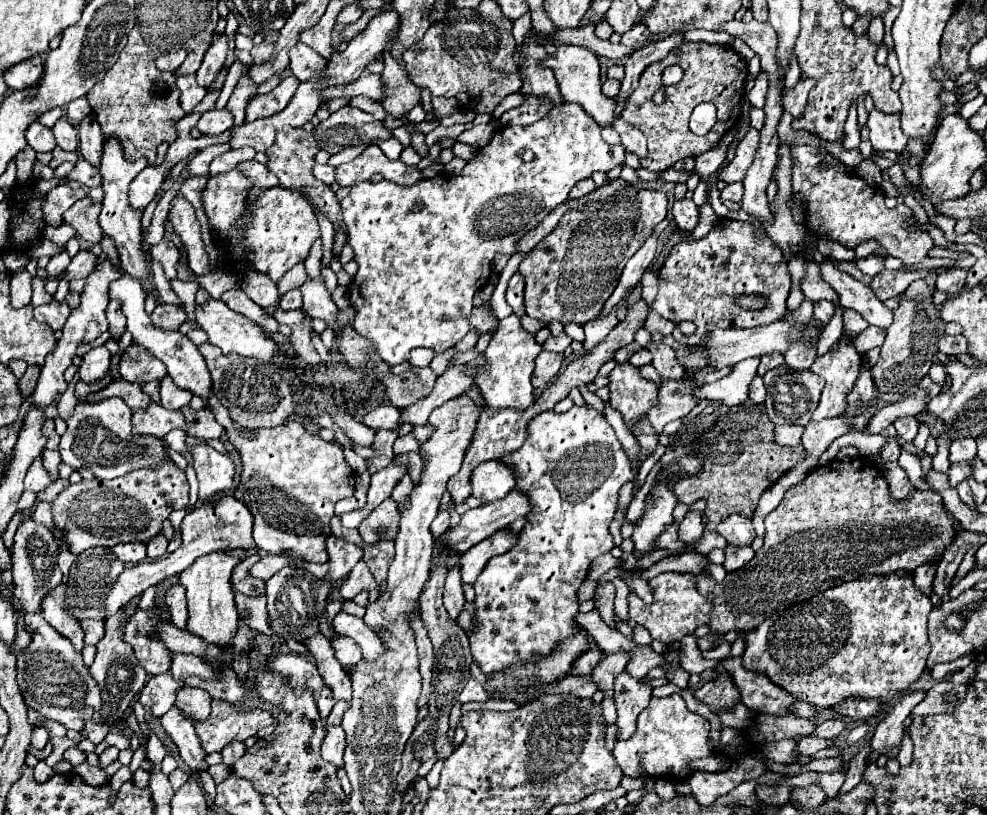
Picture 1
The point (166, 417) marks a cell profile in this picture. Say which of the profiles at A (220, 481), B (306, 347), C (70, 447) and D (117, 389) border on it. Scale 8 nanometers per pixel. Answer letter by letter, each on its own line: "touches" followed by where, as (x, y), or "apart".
A: apart
B: apart
C: touches (142, 433)
D: touches (143, 408)

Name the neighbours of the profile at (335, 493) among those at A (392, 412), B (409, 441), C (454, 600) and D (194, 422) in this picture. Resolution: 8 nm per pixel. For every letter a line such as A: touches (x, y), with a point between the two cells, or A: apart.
A: apart
B: apart
C: apart
D: touches (216, 419)

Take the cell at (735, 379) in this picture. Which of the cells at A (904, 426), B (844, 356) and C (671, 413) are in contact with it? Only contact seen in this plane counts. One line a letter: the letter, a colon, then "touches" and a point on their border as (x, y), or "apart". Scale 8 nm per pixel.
A: apart
B: apart
C: touches (695, 394)

